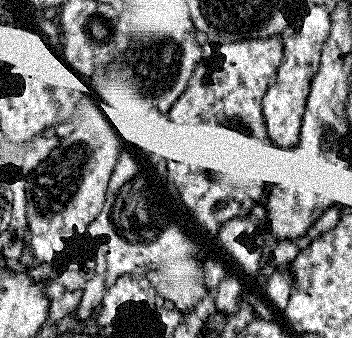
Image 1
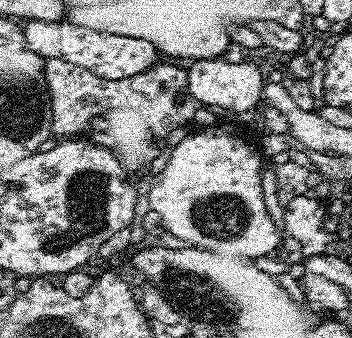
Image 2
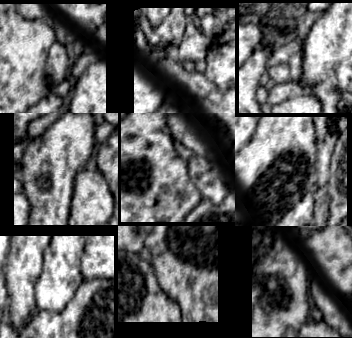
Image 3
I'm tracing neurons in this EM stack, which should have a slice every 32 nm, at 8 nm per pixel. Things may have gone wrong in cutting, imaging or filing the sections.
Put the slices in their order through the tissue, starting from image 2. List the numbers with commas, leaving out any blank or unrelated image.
2, 1, 3

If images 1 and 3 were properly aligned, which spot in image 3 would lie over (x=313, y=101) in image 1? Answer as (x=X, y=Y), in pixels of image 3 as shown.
(x=62, y=212)

